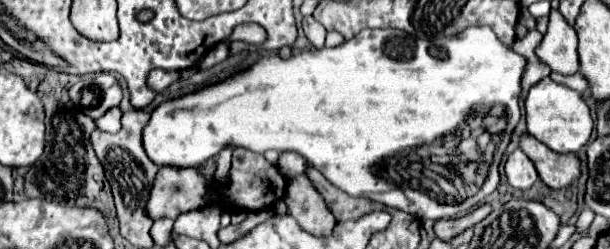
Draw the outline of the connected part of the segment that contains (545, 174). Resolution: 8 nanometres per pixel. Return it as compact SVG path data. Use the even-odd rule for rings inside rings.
M524 134L520 140L520 148L534 162L538 176L552 190L562 190L574 184L580 178L580 160L578 156L558 156L550 152L542 142L534 140L530 134Z

